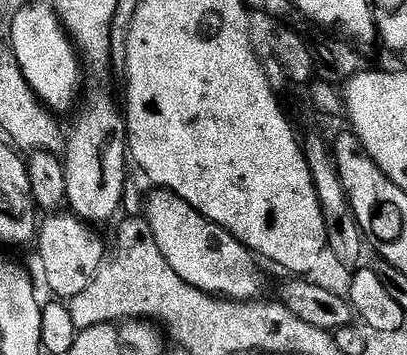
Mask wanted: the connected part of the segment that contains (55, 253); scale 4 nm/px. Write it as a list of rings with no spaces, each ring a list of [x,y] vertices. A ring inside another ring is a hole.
[[[49,214],[44,217],[35,248],[41,251],[41,268],[45,271],[45,280],[49,283],[50,290],[57,295],[54,297],[72,298],[81,293],[89,281],[98,275],[97,267],[101,264],[101,240],[80,216],[59,215]]]

